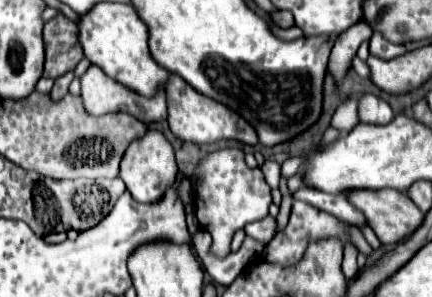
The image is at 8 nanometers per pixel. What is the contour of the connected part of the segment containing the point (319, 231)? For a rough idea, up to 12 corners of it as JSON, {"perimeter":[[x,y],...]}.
{"perimeter":[[307,202],[263,252],[265,262],[297,264],[311,242],[351,242],[345,224]]}

